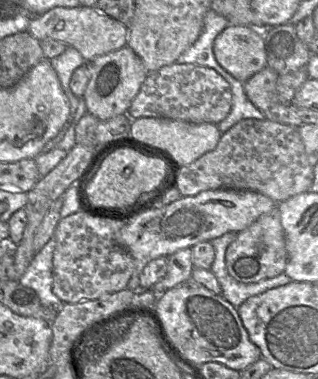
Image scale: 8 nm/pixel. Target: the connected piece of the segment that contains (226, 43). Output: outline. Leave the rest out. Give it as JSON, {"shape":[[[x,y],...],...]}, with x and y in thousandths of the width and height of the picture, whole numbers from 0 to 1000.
{"shape":[[[723,63],[679,98],[673,142],[686,166],[758,216],[840,174],[824,82],[796,69]]]}

